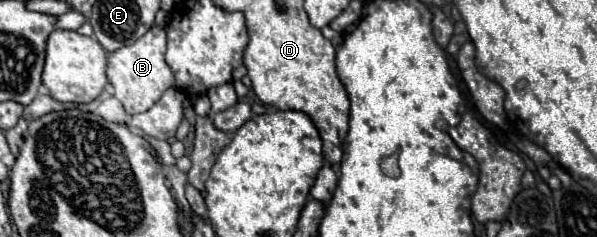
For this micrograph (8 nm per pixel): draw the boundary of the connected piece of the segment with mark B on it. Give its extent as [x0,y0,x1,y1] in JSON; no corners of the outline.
[106,24,174,114]

